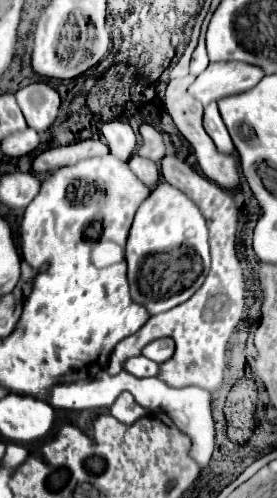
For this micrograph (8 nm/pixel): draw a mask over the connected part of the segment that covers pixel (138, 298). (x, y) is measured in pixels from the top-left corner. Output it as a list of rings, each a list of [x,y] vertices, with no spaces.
[[[160,182],[138,208],[126,242],[130,296],[152,316],[186,302],[210,268],[208,226],[196,204],[178,188]]]

